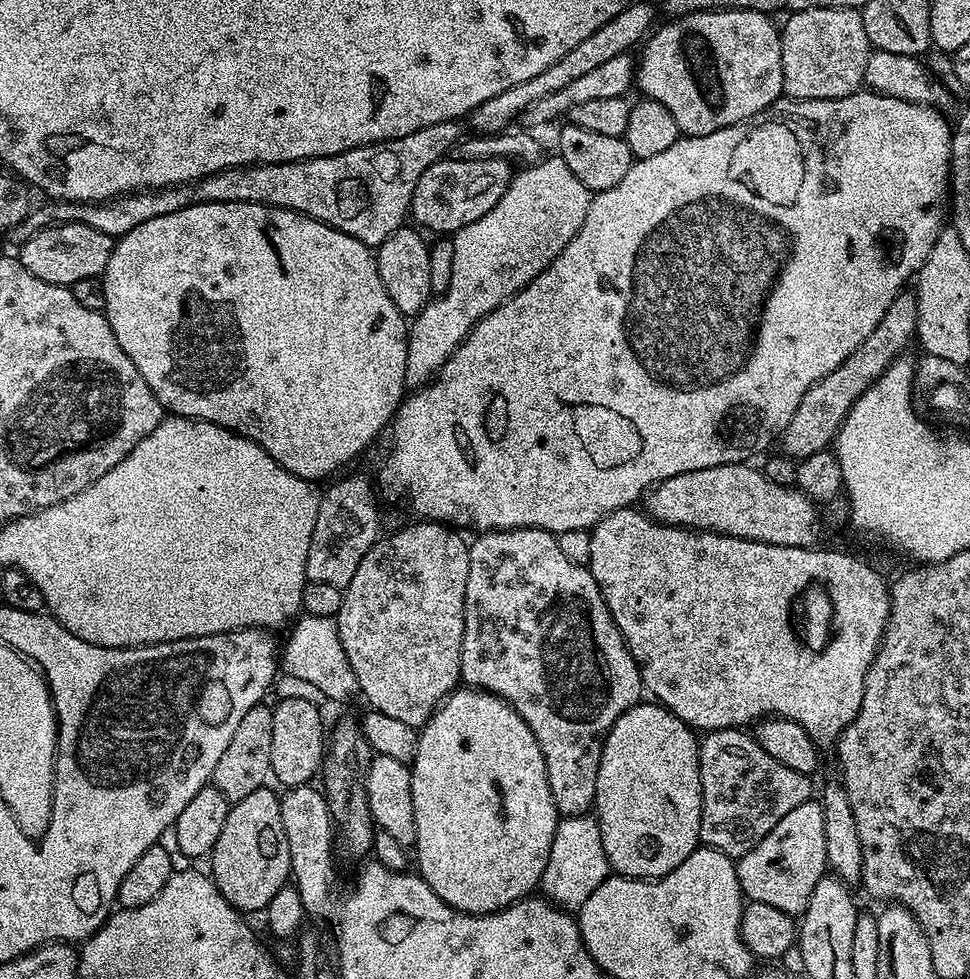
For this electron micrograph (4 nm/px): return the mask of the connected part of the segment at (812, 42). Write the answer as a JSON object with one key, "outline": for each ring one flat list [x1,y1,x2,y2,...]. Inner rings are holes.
{"outline":[[807,8,792,13,786,28,780,30,782,46,783,95,790,100,837,100,861,91,865,83,870,45,864,17,855,8]]}

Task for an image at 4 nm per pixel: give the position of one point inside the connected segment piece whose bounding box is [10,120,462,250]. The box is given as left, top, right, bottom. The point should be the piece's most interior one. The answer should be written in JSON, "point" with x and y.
{"point":[367,192]}

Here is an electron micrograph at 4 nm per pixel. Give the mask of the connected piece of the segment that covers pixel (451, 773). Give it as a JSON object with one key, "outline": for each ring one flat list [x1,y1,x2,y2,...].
{"outline":[[471,686,461,687,459,690,452,693,435,712,432,713,428,723,423,728,419,729,418,739,416,742,416,757,412,759,410,765,412,770,412,797,414,798,414,826,416,827,416,842,414,845,414,864,417,864,419,875,424,877,424,880,430,886,430,890,434,890,434,894,438,894,438,898,442,898,442,902,446,902,452,908,457,908,459,912,469,912,472,916,487,916,489,912,500,912,504,908,511,908,517,900,523,900,529,894,537,891,542,874,546,870,546,862,550,858,550,846,554,842,554,830,558,823,558,813,554,806,554,798,550,794,550,782,546,774,546,762,542,750,538,746,538,738,534,738,534,734,530,730,530,726,526,726,526,722,519,716,516,711,508,705,500,696,493,696,492,693,483,690,477,690]]}

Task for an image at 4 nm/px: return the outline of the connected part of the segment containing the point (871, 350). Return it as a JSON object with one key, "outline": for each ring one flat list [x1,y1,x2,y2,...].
{"outline":[[901,291,900,295,894,298,890,310,886,310,882,322,878,322,878,326,870,334,870,338,866,338,866,342,862,342,862,346,858,346,858,350,854,350,854,354,850,354,850,358,846,358,842,366,826,374,826,378,814,382,814,386,806,390,794,418,790,418,790,426,786,426,783,436,778,441,779,447,784,447,781,448,783,455,799,462,810,454,825,451,835,441,836,431,842,426,846,414,850,414,854,402,858,402,863,392,894,361,905,355,904,347,911,340,913,343,917,332,916,297,911,291]]}

